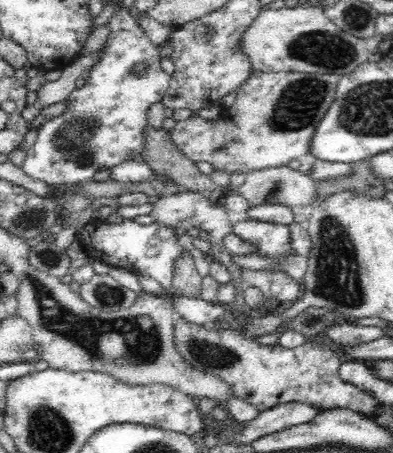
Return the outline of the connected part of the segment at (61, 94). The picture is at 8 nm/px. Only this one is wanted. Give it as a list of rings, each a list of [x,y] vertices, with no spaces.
[[[99,50],[79,55],[70,66],[66,66],[62,70],[63,74],[57,81],[48,82],[39,92],[34,94],[35,102],[42,104],[41,107],[43,107],[67,99],[77,89],[77,80],[82,77],[85,71],[90,71],[94,67],[99,55],[101,55]]]

